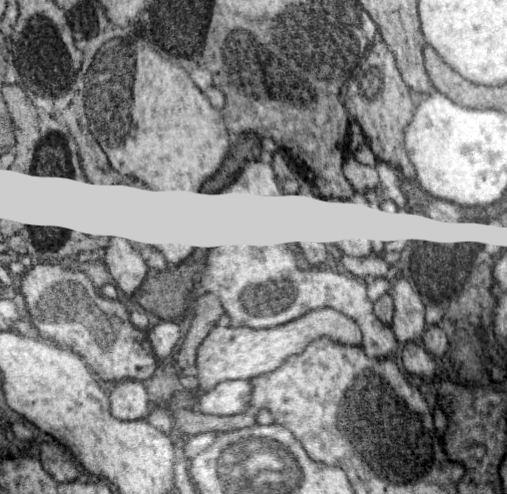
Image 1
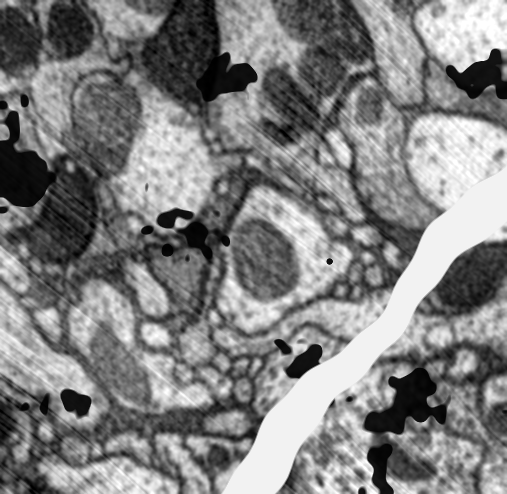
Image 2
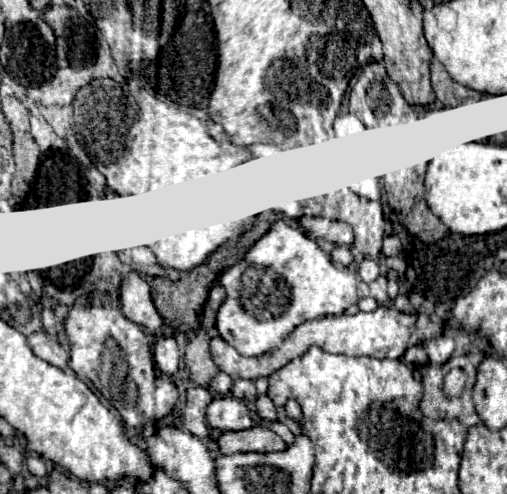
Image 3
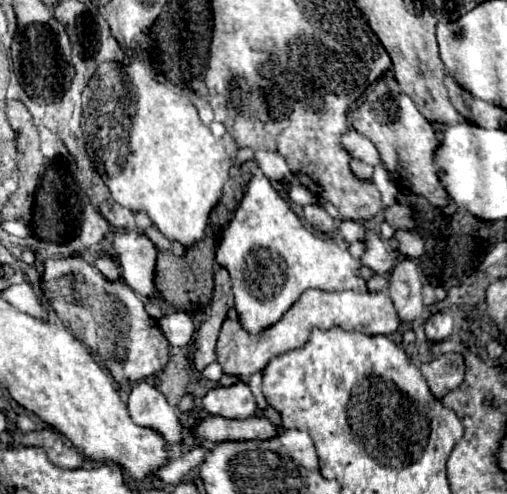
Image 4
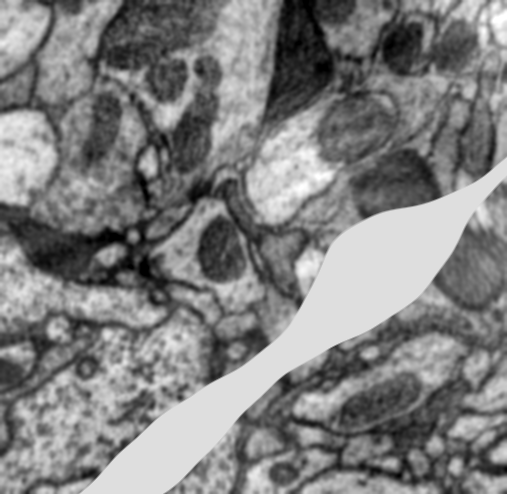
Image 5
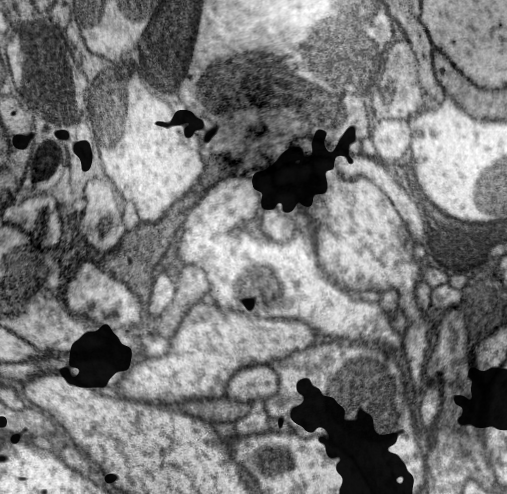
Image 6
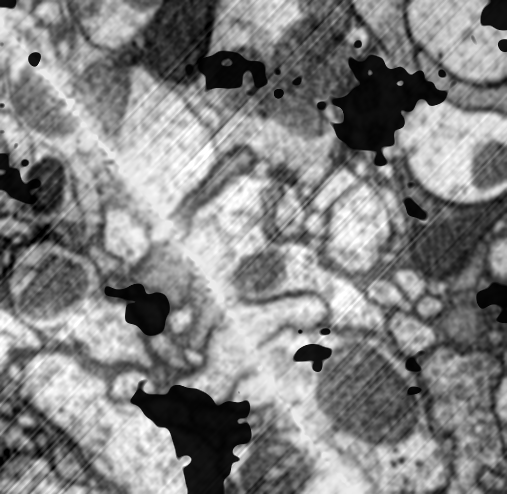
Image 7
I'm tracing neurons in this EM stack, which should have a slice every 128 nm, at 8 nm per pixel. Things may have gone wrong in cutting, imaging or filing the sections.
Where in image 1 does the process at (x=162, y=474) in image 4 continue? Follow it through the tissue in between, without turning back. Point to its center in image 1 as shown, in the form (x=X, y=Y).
(x=196, y=444)

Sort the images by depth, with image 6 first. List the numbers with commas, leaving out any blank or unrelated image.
6, 7, 1, 4, 3, 2, 5

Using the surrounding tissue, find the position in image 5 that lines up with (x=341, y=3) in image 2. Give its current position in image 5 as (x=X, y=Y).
(x=142, y=0)

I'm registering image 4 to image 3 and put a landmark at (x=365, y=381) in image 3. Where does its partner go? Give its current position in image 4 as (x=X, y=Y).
(x=361, y=369)

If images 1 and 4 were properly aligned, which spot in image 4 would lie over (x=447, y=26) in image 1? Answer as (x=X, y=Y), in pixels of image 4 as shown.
(x=461, y=53)

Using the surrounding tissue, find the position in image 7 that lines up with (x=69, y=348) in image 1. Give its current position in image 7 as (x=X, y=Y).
(x=73, y=341)

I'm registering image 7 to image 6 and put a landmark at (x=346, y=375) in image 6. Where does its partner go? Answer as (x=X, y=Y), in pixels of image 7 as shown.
(x=337, y=363)

